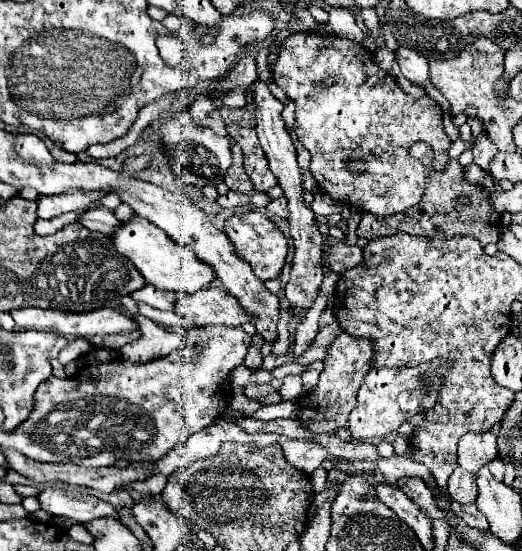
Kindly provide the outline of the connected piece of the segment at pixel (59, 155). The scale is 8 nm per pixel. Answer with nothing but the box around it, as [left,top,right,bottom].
[41,135,78,162]

